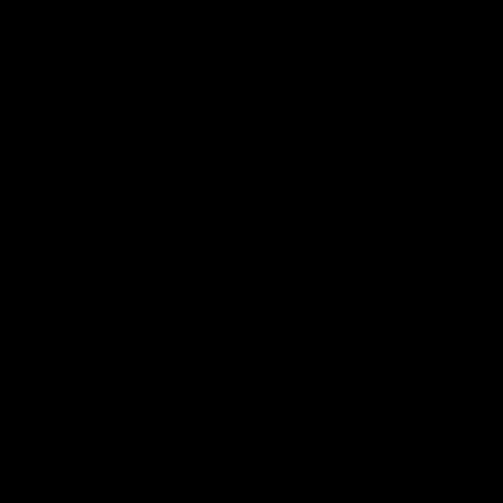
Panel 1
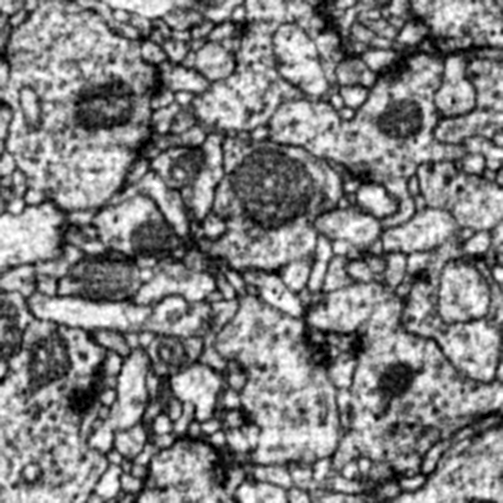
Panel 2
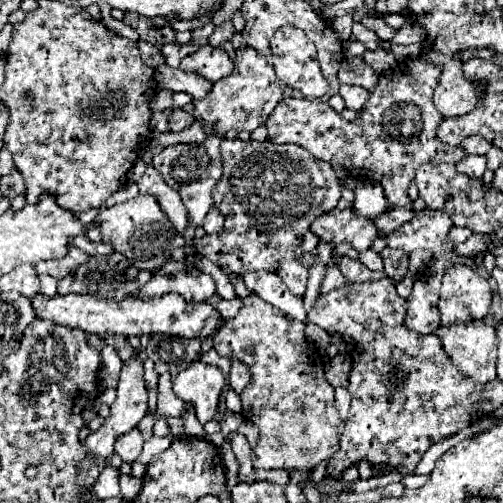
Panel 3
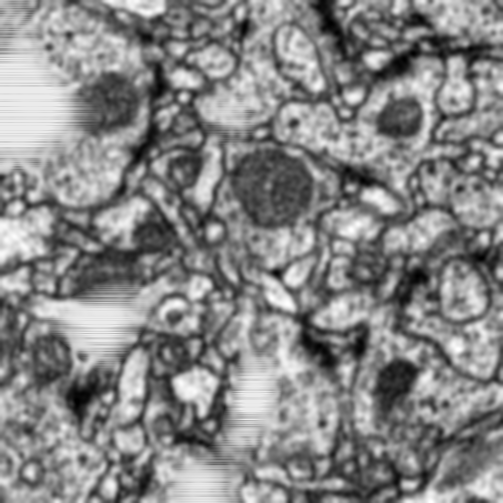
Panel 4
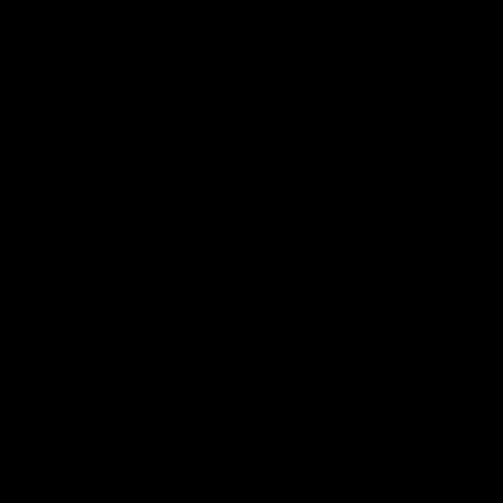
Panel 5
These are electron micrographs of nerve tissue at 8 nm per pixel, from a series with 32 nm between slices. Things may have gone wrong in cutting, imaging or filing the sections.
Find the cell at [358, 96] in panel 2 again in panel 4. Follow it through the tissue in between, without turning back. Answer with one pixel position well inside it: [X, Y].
[354, 94]

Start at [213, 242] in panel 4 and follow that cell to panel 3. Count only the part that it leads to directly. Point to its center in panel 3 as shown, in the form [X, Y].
[214, 225]

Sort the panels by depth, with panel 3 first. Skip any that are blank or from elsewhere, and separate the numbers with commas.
3, 2, 4

